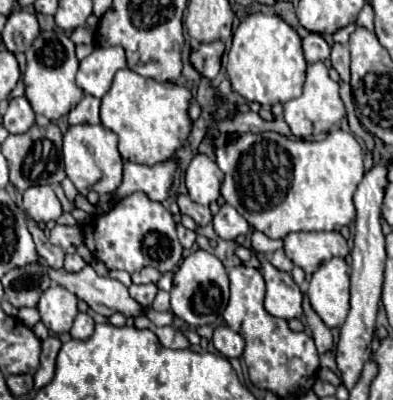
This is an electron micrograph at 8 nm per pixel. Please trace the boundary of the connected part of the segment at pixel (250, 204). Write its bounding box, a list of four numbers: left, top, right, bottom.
[215,129,363,239]

